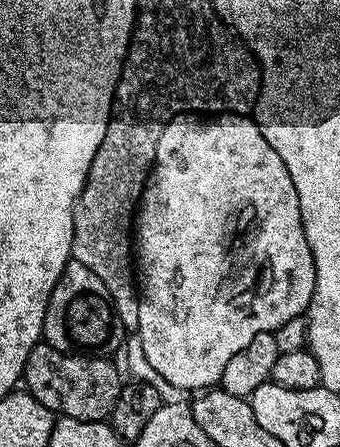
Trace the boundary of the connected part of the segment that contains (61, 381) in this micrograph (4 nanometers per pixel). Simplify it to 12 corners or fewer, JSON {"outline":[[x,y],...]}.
{"outline":[[29,351],[26,392],[59,417],[107,421],[125,384],[103,355]]}

